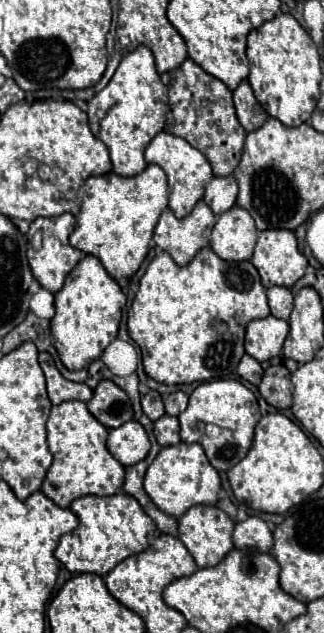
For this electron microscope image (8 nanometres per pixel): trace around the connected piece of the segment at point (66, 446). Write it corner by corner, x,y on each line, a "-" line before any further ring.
69,400
53,406
51,416
47,420
47,444
53,454
53,464
41,486
43,494
61,508
69,508
75,498
87,494
117,494
125,482
125,468
107,450
107,434
109,430
91,416
85,402

